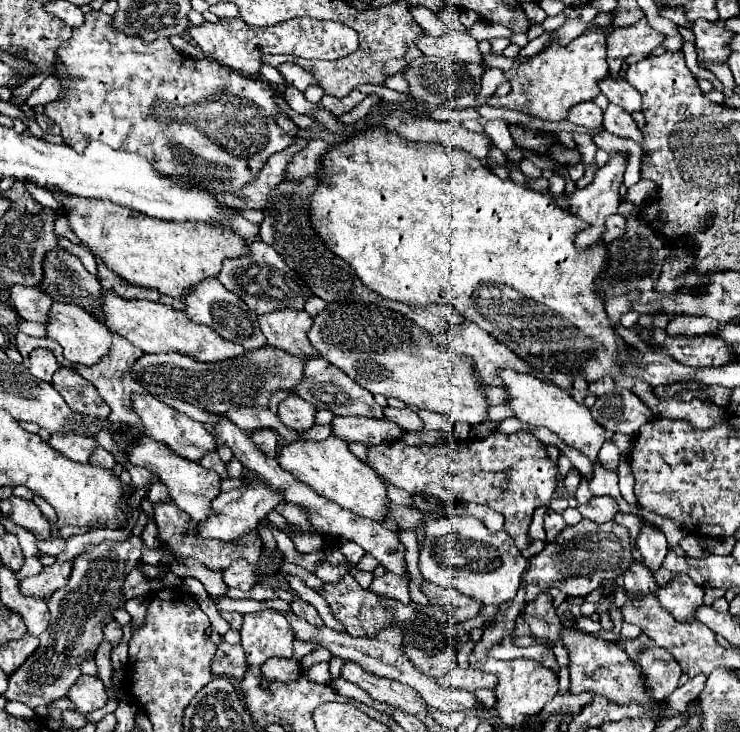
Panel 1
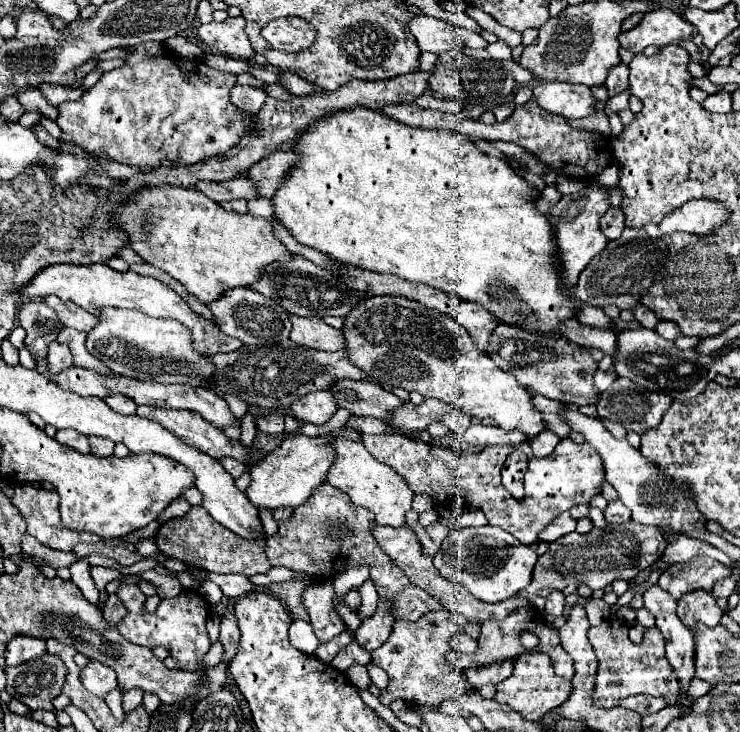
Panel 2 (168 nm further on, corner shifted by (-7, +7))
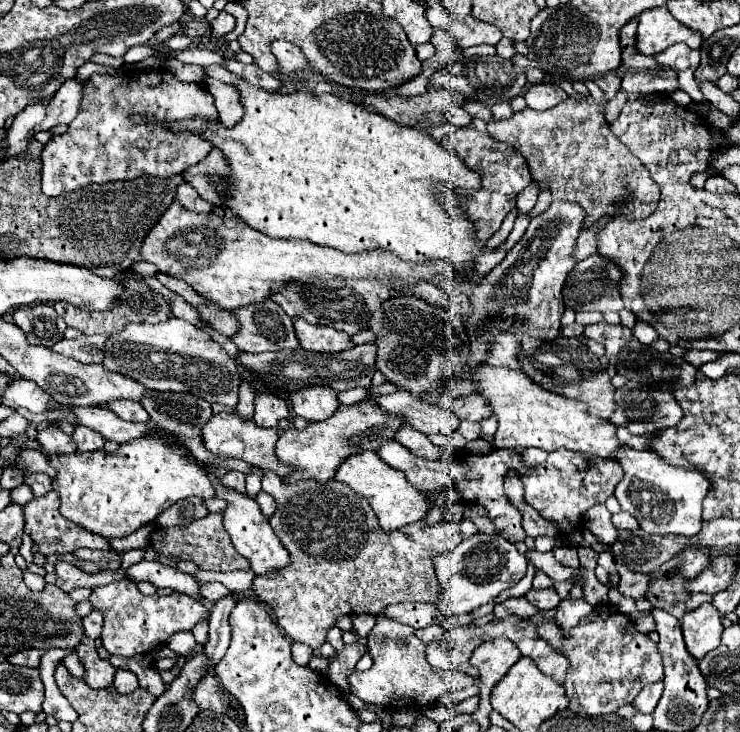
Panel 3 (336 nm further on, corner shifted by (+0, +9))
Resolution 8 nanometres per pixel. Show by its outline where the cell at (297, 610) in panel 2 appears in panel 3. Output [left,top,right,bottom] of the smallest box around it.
[252,471,462,649]

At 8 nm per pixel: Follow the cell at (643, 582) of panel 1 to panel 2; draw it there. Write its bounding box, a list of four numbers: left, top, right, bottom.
[643,585,695,703]

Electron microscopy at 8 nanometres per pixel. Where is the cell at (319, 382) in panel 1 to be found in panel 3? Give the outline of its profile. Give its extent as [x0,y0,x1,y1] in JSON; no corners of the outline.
[378,391,460,435]

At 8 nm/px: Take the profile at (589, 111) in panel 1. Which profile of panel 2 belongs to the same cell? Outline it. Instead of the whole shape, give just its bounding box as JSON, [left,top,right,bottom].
[533,83,597,119]

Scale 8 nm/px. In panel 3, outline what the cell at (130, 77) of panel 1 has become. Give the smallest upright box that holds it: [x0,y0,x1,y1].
[40,71,218,195]

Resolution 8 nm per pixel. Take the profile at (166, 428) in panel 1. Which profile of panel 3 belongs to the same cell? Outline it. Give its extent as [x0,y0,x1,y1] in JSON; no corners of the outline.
[202,413,290,477]

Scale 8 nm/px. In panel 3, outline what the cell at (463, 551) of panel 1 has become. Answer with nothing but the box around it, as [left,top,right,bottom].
[434,533,528,617]

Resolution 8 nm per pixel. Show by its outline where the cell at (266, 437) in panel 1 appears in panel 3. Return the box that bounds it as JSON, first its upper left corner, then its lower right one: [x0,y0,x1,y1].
[254,391,290,427]

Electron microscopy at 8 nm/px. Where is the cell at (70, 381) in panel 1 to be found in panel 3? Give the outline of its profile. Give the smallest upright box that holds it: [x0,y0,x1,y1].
[108,399,150,423]

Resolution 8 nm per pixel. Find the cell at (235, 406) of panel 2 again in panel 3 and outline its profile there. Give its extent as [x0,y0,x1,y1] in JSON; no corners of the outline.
[104,317,240,409]

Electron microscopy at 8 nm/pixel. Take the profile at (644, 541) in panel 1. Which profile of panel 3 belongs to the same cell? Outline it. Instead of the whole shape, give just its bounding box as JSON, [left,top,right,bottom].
[614,447,712,537]

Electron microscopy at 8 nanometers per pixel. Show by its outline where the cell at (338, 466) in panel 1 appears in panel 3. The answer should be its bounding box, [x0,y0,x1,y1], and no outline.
[334,451,430,533]

